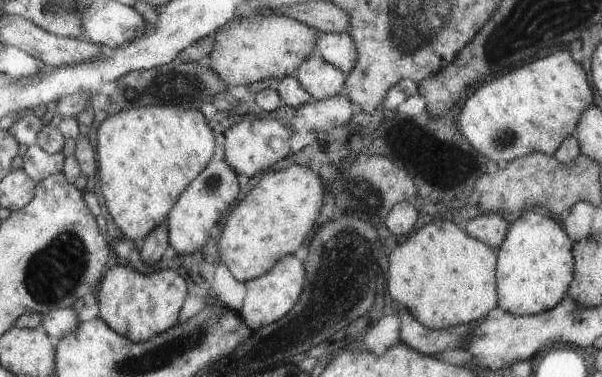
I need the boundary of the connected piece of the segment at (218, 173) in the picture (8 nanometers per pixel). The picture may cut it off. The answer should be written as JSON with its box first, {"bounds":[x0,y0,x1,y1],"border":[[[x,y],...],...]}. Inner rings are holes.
{"bounds":[165,158,240,254],"border":[[[210,158],[206,166],[188,182],[188,186],[180,192],[176,202],[165,217],[168,230],[168,249],[177,254],[190,254],[204,246],[204,242],[215,233],[223,216],[236,201],[240,188],[237,184],[237,173],[228,166],[223,158]]]}

